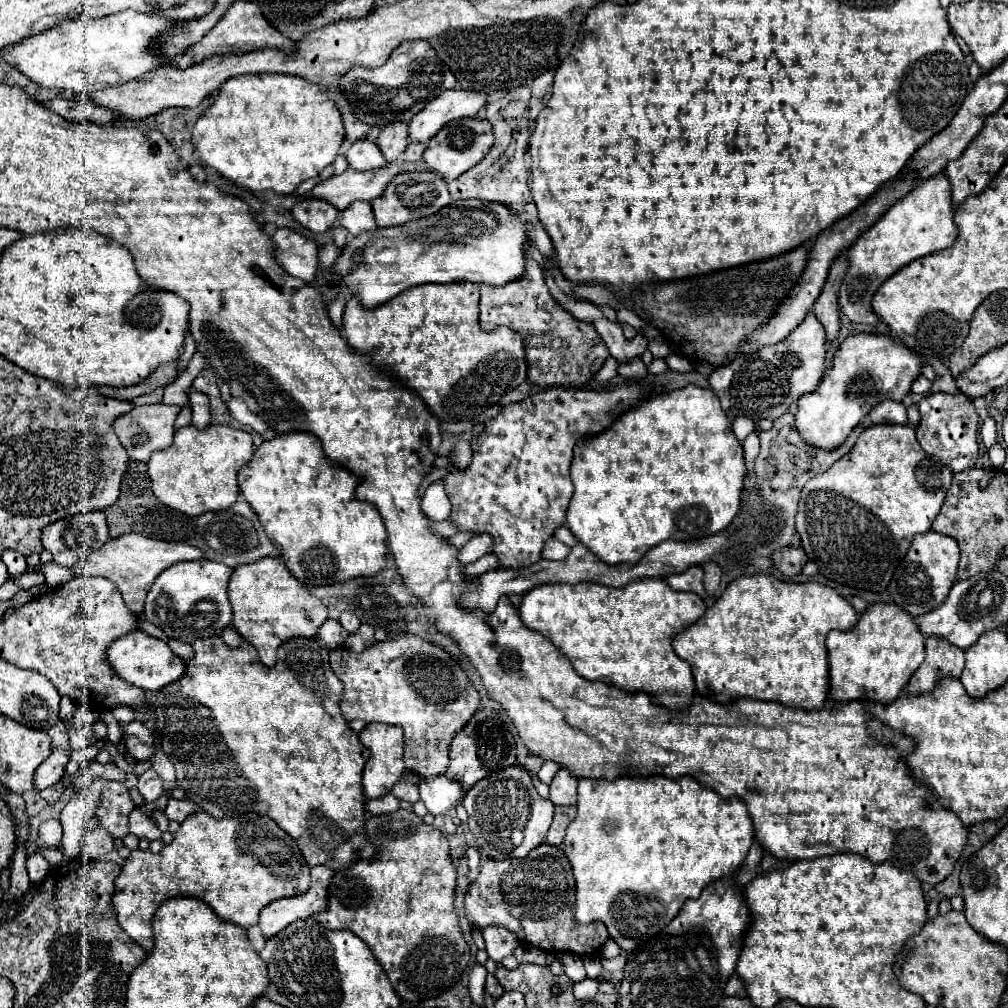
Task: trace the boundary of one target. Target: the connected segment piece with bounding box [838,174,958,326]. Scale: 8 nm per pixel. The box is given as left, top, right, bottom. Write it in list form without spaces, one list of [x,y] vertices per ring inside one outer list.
[[[942,174],[924,180],[920,186],[916,186],[916,190],[886,210],[882,218],[878,218],[878,222],[848,248],[848,270],[840,286],[838,304],[852,322],[876,326],[880,322],[872,310],[872,296],[876,288],[908,262],[950,248],[954,244],[958,228],[952,220],[950,192],[952,190],[948,190],[948,180]]]

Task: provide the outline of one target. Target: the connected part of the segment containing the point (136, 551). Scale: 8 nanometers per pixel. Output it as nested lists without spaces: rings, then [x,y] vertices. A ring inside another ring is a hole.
[[[126,532],[118,538],[110,538],[102,548],[90,552],[86,558],[78,560],[72,568],[74,576],[104,576],[108,580],[112,580],[118,590],[124,596],[126,606],[134,612],[140,614],[144,608],[146,594],[148,588],[152,586],[152,582],[156,580],[156,576],[166,570],[168,566],[182,562],[182,560],[200,560],[202,552],[186,542],[164,542],[164,540],[156,540],[156,538],[148,538],[136,532]]]

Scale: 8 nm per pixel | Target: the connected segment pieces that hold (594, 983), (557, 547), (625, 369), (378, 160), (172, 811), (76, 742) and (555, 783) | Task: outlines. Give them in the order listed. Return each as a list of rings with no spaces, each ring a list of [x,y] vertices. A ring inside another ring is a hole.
[[[586,978],[586,980],[574,984],[574,996],[578,1000],[590,1000],[596,996],[596,992],[598,992],[598,980]]]
[[[552,536],[552,538],[546,540],[542,556],[544,556],[544,558],[552,558],[552,560],[560,560],[560,558],[566,558],[566,556],[568,556],[568,550],[570,550],[570,546],[562,544],[560,540],[556,540],[556,538]]]
[[[634,358],[632,362],[626,362],[626,364],[620,364],[618,366],[618,374],[624,376],[624,378],[632,378],[632,380],[638,380],[638,378],[648,378],[648,368],[644,366],[644,362],[640,358]]]
[[[358,140],[354,142],[348,150],[346,150],[346,162],[352,170],[374,170],[374,168],[382,168],[386,166],[384,156],[380,154],[380,148],[370,142],[370,140]]]
[[[170,798],[168,804],[166,804],[166,808],[164,808],[164,814],[166,814],[168,820],[178,820],[178,822],[182,822],[188,814],[192,814],[192,812],[196,812],[196,810],[198,810],[196,804],[192,804],[188,798],[182,798],[182,800]]]
[[[72,722],[66,724],[66,732],[70,736],[70,748],[72,750],[82,750],[82,748],[88,748],[92,744],[96,744],[96,736],[92,732],[92,728],[78,728],[78,730],[72,730]]]
[[[558,770],[554,780],[550,782],[550,800],[558,806],[572,806],[576,804],[576,790],[578,790],[578,778],[570,776],[568,770]]]

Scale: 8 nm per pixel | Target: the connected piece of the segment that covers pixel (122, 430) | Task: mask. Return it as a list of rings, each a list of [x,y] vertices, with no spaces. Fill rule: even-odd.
[[[152,404],[152,406],[138,406],[128,414],[122,414],[114,420],[112,428],[114,434],[120,438],[122,446],[126,448],[128,456],[138,462],[148,462],[150,454],[156,450],[164,450],[172,444],[174,436],[174,422],[182,408],[180,406],[166,406],[166,404]]]

